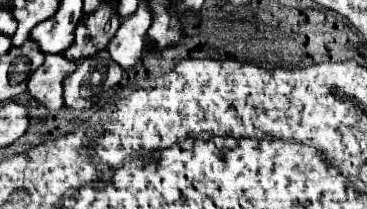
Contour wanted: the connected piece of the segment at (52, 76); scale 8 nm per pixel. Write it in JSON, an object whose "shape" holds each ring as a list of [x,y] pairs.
{"shape":[[[46,55],[44,63],[28,79],[28,95],[54,115],[64,105],[62,83],[74,67],[76,63],[68,61],[64,55]]]}

